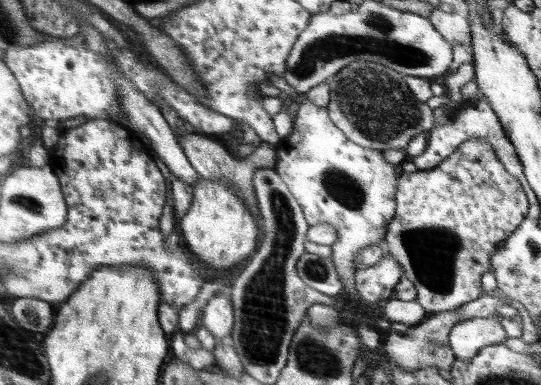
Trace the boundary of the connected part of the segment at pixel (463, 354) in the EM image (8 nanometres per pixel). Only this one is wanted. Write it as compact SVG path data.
M472 318L457 323L448 335L448 344L456 359L469 363L481 349L489 345L504 342L508 338L499 319Z

